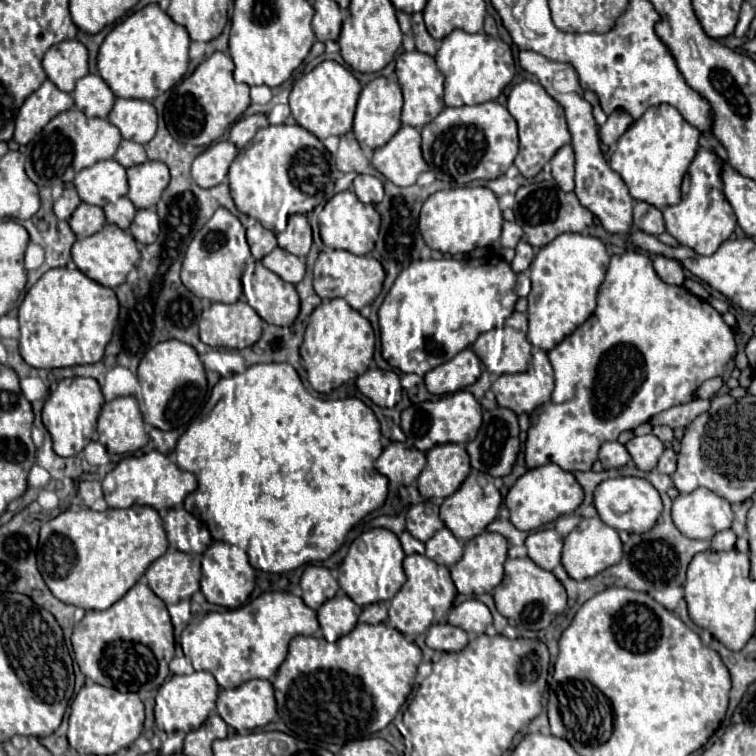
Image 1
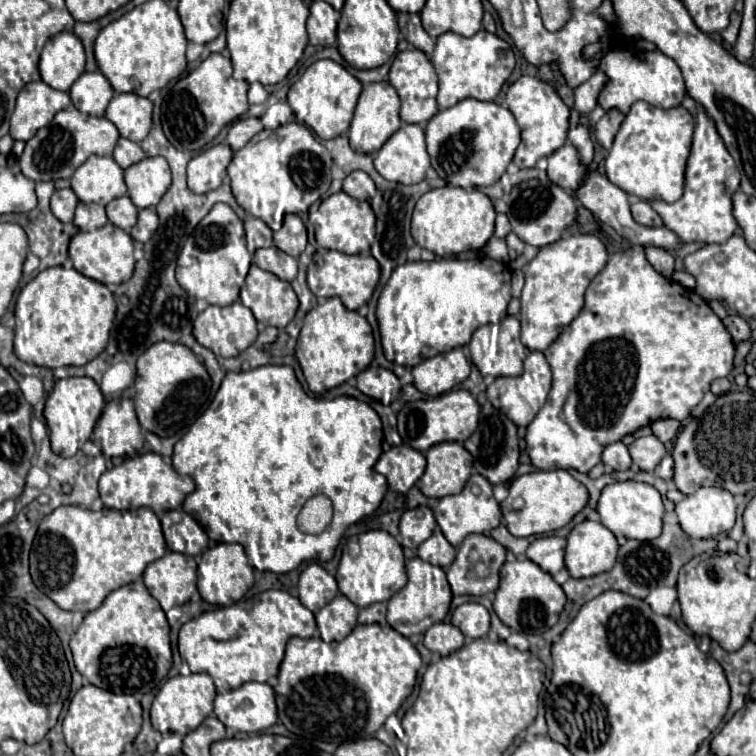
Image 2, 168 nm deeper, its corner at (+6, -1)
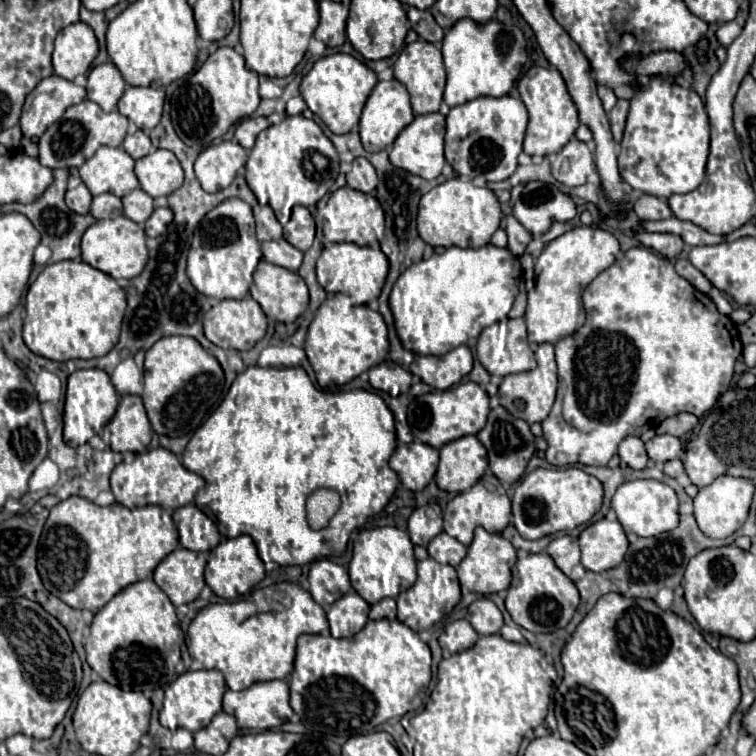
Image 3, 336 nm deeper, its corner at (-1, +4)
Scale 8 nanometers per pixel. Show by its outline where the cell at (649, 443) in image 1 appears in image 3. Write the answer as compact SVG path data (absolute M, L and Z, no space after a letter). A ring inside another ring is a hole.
M670 434L654 436L652 440L646 442L646 452L648 452L650 460L656 464L664 464L672 458L678 458L680 450L682 450L680 440L676 436L670 436Z

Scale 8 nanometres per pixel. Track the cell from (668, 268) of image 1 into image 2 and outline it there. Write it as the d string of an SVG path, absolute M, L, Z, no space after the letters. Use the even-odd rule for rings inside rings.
M645 245L645 255L649 259L649 263L665 277L671 277L673 273L673 255L661 247L653 247L653 245Z

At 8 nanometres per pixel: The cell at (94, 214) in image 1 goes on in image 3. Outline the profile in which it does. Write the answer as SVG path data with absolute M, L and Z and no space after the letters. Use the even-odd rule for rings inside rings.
M100 194L92 198L92 206L90 206L90 214L96 220L102 218L116 218L122 214L122 202L120 198L116 198L114 194Z

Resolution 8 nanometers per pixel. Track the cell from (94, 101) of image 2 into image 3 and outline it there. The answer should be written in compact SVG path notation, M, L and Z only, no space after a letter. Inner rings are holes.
M106 62L90 70L88 84L86 84L86 98L96 102L104 112L112 112L124 88L126 82L118 72L118 68L112 62Z

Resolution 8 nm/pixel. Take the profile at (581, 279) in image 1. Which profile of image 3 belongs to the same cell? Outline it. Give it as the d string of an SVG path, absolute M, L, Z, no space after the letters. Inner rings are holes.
M576 226L548 242L536 260L536 286L528 292L528 308L524 316L528 326L528 342L556 344L560 338L576 332L586 320L582 286L588 286L600 272L612 266L618 252L618 240L598 226Z

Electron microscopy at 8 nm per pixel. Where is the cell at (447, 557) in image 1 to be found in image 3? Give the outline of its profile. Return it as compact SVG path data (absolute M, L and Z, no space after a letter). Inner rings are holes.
M440 532L438 536L434 536L432 542L428 544L428 554L434 560L438 560L440 564L458 566L466 552L468 552L468 548L464 544L460 544L456 538L448 536L446 532Z

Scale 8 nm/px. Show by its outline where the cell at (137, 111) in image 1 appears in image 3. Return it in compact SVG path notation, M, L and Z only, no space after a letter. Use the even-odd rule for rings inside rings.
M126 86L122 98L118 100L118 112L132 120L142 132L150 132L162 116L164 90Z

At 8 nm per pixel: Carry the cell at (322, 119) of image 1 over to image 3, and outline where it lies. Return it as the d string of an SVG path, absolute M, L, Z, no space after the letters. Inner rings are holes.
M330 54L330 56L320 58L312 66L312 70L302 78L300 94L302 94L304 102L308 104L308 108L334 134L346 134L358 124L364 102L366 102L366 98L372 92L376 82L378 82L376 74L366 64L356 60L354 56L350 56L350 54Z

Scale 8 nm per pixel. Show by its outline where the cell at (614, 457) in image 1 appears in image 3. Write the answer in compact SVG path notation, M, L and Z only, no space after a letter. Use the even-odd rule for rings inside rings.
M628 436L618 446L618 456L634 470L642 470L648 464L648 454L644 448L644 442L636 436Z

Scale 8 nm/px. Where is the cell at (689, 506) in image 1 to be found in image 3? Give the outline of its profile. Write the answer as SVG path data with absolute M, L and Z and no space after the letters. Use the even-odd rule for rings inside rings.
M720 476L716 478L710 486L704 486L698 490L694 498L694 518L698 528L708 536L708 538L728 538L736 530L742 528L750 502L752 502L754 486L746 478L732 478L732 476Z

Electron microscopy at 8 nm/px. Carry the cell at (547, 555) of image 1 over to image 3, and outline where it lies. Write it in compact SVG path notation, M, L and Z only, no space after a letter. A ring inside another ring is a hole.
M560 536L554 538L548 544L548 554L552 556L552 560L556 562L556 566L564 572L570 574L570 570L580 562L580 548L578 548L578 540L572 536Z

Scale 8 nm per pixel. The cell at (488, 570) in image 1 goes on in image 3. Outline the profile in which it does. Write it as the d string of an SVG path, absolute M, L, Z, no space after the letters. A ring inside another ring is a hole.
M476 528L474 540L468 546L468 554L456 568L462 593L494 594L494 592L506 590L510 586L510 578L512 578L510 570L514 562L516 562L516 550L504 536L490 534L484 528Z

